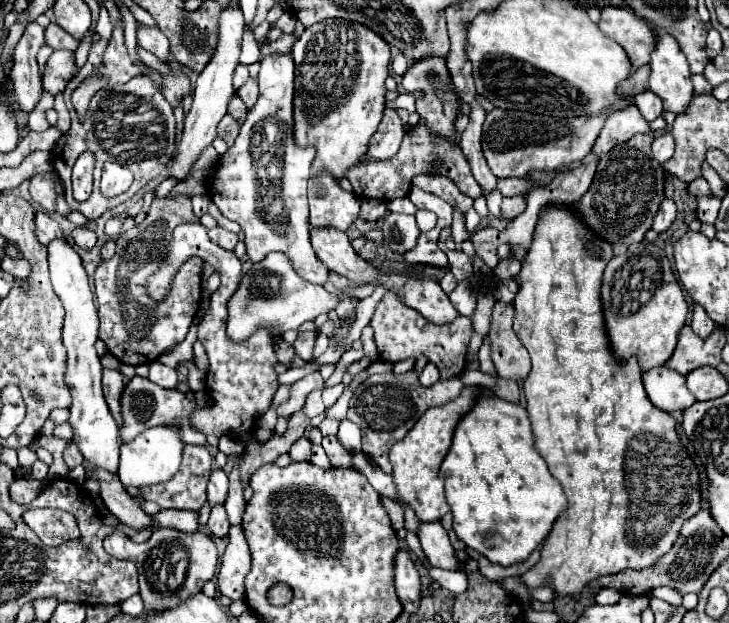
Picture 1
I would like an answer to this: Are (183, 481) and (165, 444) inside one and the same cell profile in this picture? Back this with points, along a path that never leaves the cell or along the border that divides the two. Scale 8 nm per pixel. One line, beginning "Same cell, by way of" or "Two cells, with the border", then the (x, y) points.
Two cells, with the border (139, 488), (142, 486), (160, 485), (172, 479), (181, 468), (183, 449), (186, 445)

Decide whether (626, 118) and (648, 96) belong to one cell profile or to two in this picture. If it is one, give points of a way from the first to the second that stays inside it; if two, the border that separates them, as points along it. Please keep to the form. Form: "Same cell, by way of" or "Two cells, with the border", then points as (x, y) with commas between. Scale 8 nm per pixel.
Two cells, with the border (632, 104), (635, 104), (639, 108), (639, 111), (641, 111), (641, 115), (643, 115), (643, 117), (648, 122), (650, 122)

